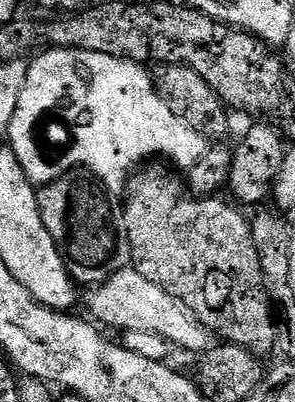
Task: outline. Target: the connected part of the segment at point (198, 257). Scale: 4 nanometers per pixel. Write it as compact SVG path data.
M154 162L135 171L124 189L126 205L120 208L120 223L130 247L132 267L144 274L148 282L156 282L160 290L168 290L172 298L180 298L180 302L184 302L184 306L188 306L188 310L192 310L219 341L244 346L244 350L253 356L266 358L270 351L275 351L278 330L270 295L264 286L264 274L260 270L260 254L256 254L252 242L248 216L242 213L245 211L237 203L221 200L221 195L190 195L183 177L177 171L161 166L166 167Z

